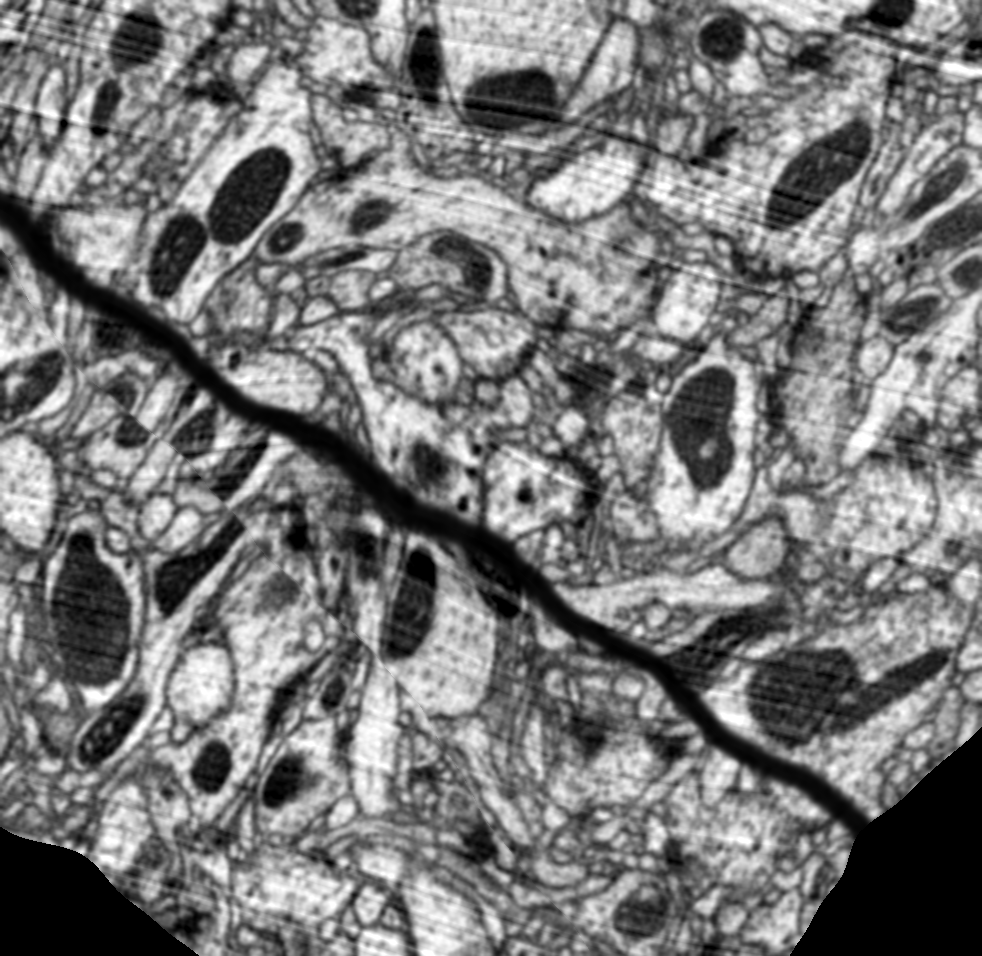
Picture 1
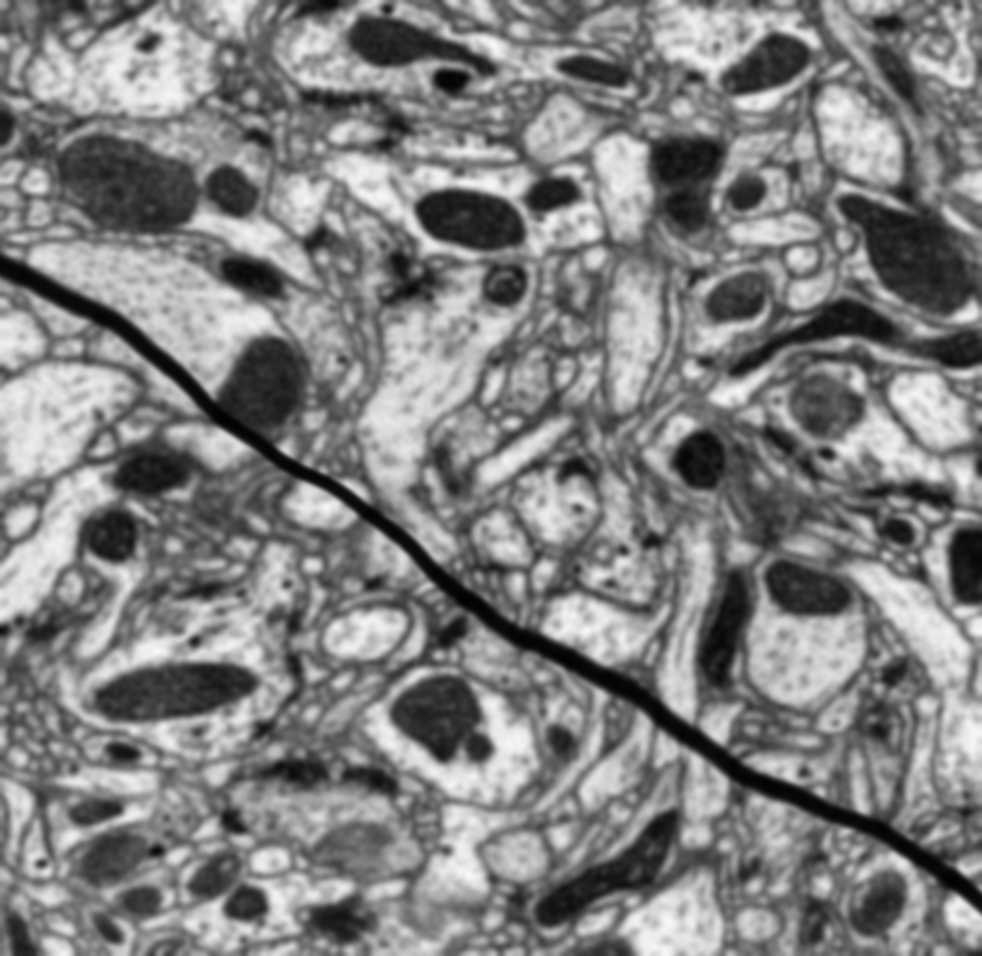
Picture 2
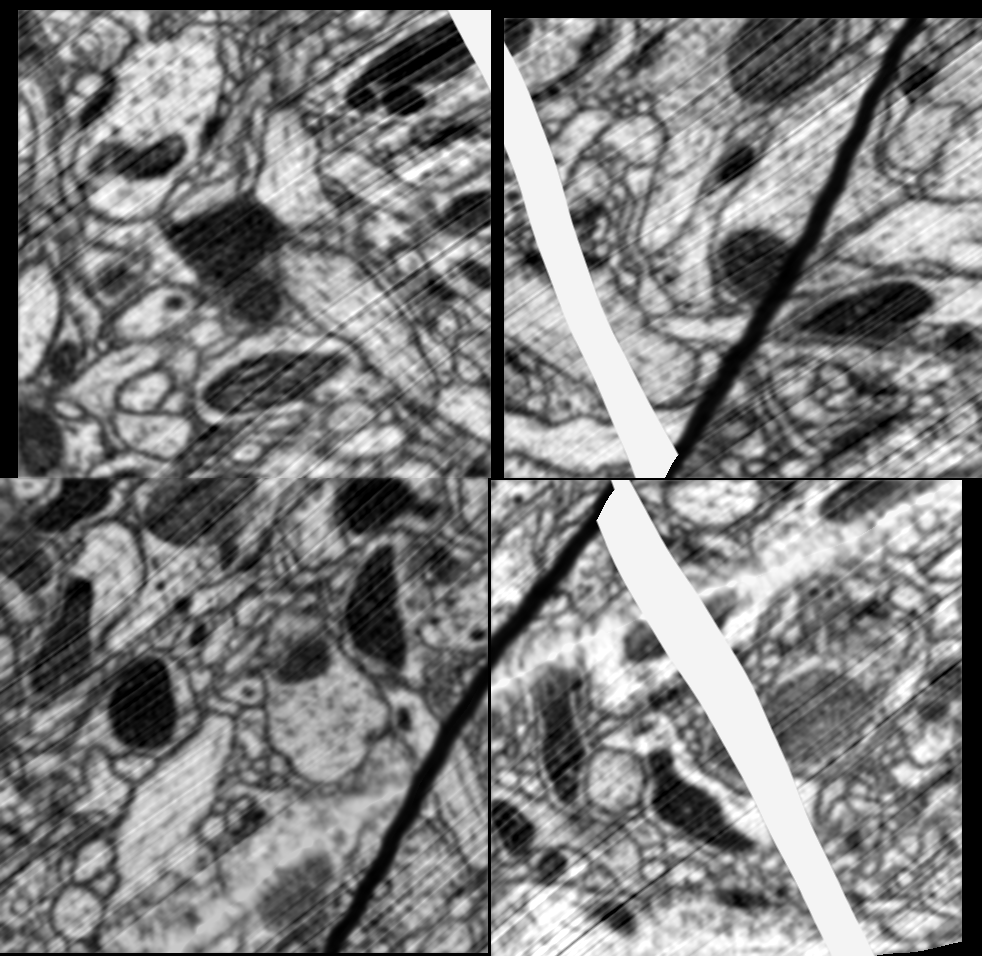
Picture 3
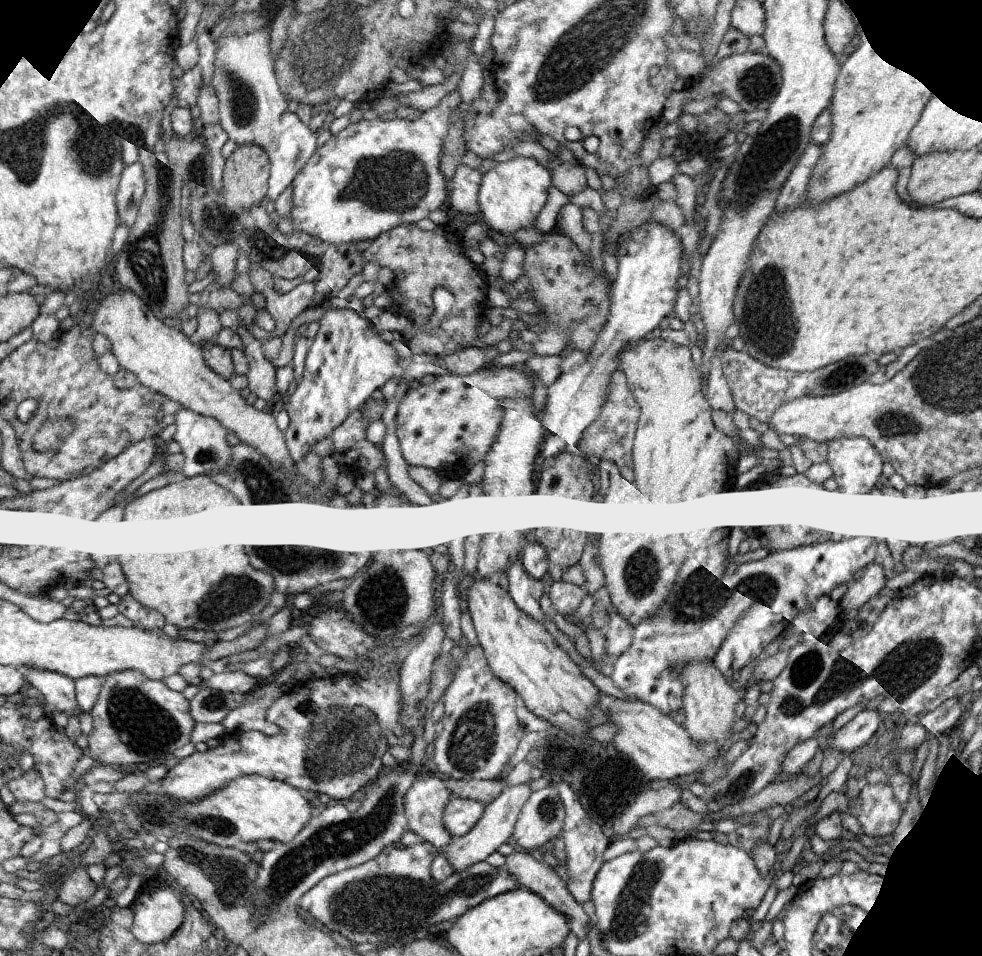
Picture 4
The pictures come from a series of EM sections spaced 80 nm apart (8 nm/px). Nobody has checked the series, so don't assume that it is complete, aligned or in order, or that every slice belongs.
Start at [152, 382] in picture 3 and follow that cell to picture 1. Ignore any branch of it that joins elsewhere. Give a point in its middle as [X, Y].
[157, 512]

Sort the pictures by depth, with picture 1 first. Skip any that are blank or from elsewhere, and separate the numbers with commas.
1, 2, 4, 3

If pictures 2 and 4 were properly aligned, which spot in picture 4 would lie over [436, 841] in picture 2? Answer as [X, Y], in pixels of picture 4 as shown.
[291, 112]

